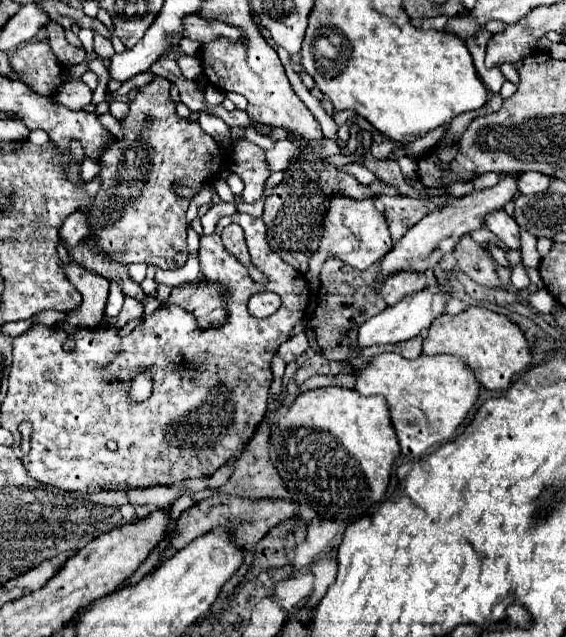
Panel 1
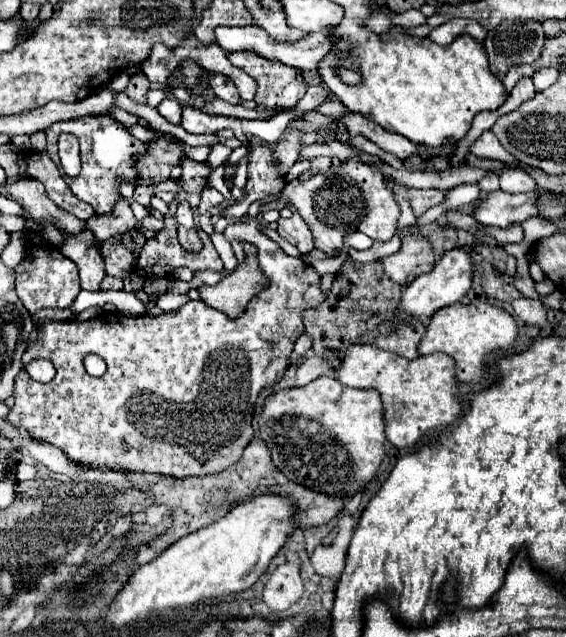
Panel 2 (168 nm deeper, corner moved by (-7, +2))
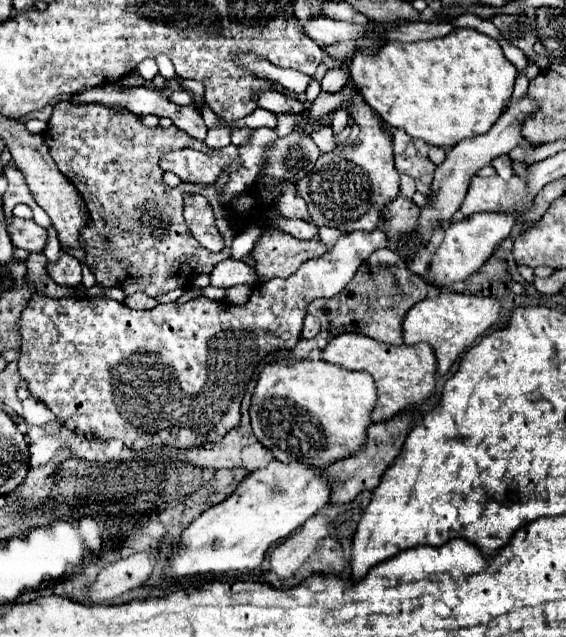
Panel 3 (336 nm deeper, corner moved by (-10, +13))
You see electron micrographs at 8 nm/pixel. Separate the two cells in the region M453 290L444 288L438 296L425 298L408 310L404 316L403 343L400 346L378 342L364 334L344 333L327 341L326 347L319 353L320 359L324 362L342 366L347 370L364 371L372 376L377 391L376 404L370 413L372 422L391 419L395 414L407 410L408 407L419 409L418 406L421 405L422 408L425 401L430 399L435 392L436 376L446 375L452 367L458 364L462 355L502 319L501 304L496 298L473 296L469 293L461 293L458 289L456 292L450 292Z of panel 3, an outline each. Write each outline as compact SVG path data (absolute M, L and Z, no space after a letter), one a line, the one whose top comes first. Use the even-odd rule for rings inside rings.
M444 288L438 296L414 304L403 321L403 344L428 343L436 356L436 376L446 375L462 355L502 319L501 304L496 298L473 296L458 289L450 292L453 290Z
M344 333L327 341L326 347L319 353L324 362L336 364L347 370L364 371L374 379L377 391L375 407L370 413L372 422L381 422L393 418L395 414L408 407L419 409L430 399L436 387L436 356L428 343L394 346L378 342L364 334Z

